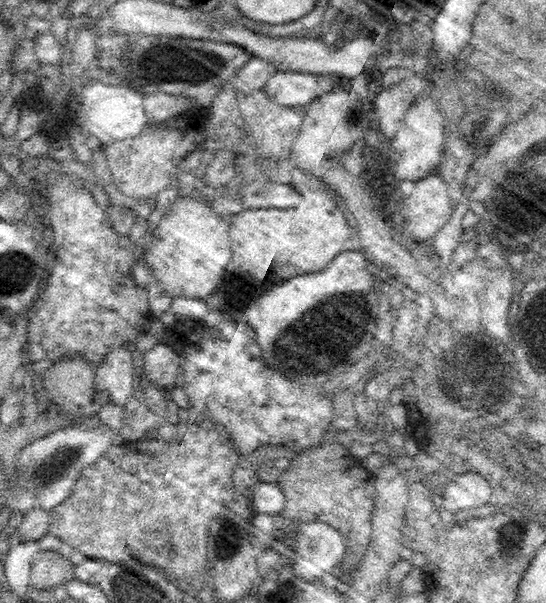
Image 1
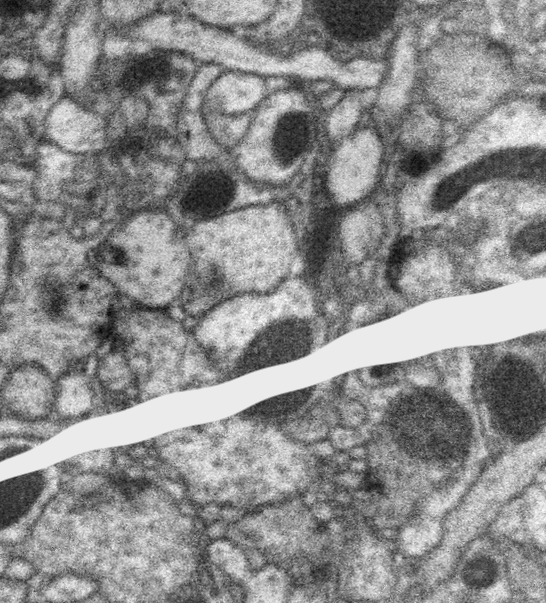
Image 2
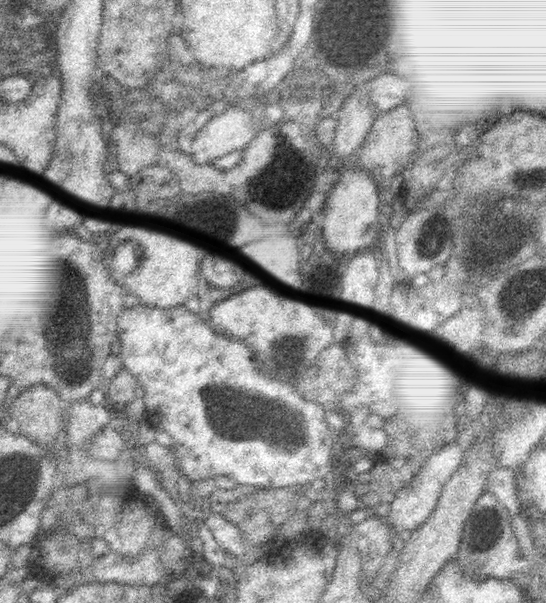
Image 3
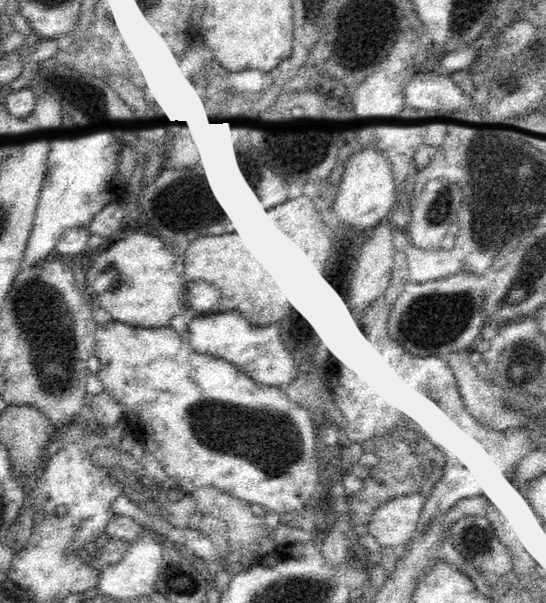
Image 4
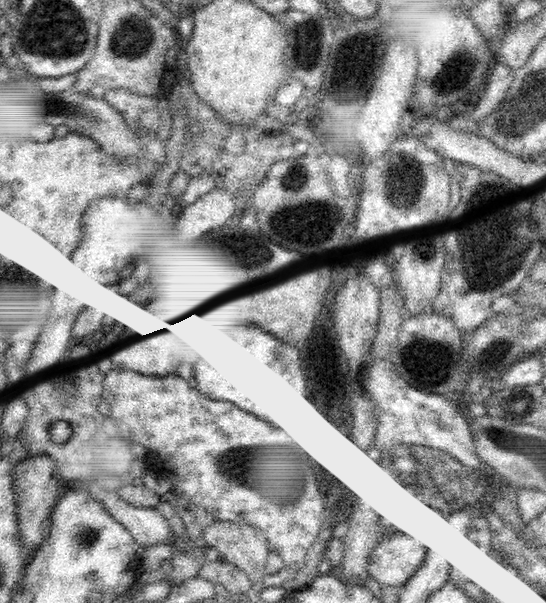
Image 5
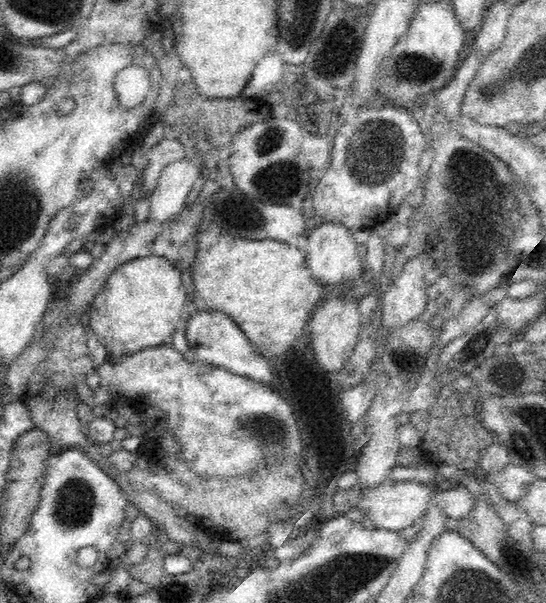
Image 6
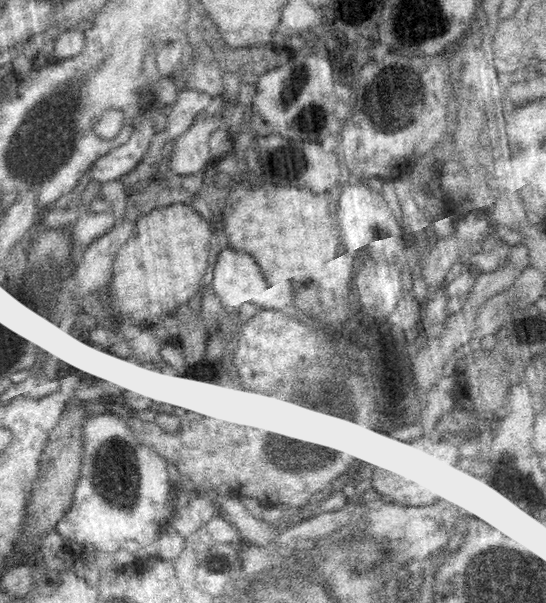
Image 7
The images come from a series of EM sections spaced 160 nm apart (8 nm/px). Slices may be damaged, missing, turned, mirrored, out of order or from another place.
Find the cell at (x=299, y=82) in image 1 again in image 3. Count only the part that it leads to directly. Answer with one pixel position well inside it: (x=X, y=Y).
(x=234, y=130)

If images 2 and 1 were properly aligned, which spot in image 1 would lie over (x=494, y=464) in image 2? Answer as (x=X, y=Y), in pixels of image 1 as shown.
(x=536, y=405)

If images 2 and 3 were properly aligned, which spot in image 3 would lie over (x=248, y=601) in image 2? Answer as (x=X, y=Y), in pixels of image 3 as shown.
(x=246, y=578)

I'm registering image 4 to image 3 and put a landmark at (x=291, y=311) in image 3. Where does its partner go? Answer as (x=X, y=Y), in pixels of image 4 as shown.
(x=270, y=332)

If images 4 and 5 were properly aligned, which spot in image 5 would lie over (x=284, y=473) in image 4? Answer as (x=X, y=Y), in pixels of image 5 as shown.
(x=294, y=513)

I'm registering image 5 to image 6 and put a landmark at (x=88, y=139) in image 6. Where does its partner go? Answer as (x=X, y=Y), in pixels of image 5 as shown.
(x=108, y=179)

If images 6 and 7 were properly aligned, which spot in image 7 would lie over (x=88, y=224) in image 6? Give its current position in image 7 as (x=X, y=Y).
(x=117, y=169)

